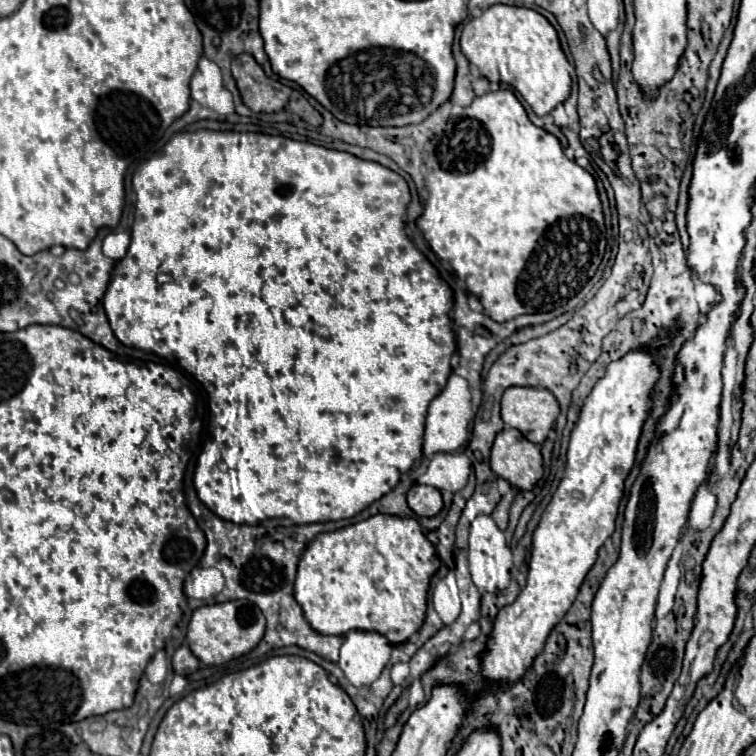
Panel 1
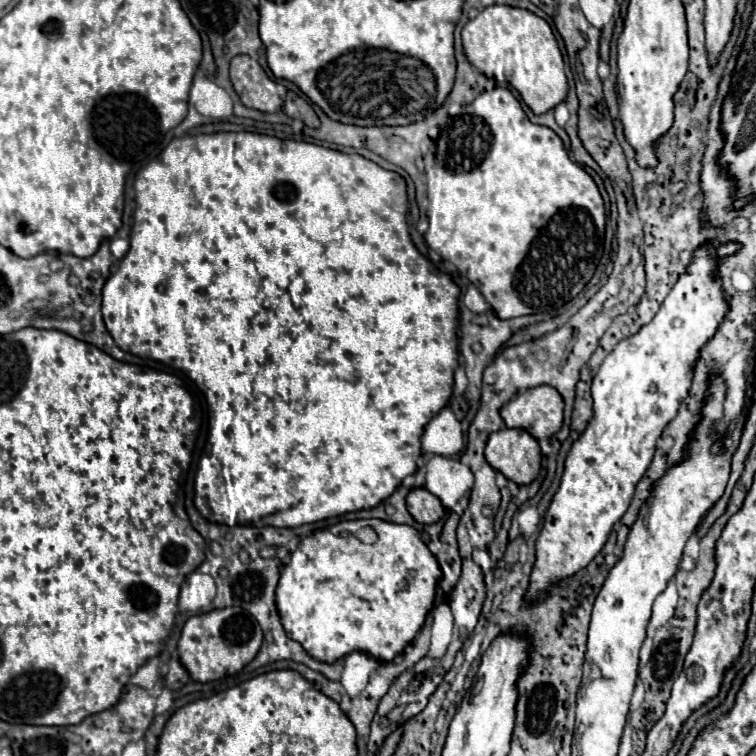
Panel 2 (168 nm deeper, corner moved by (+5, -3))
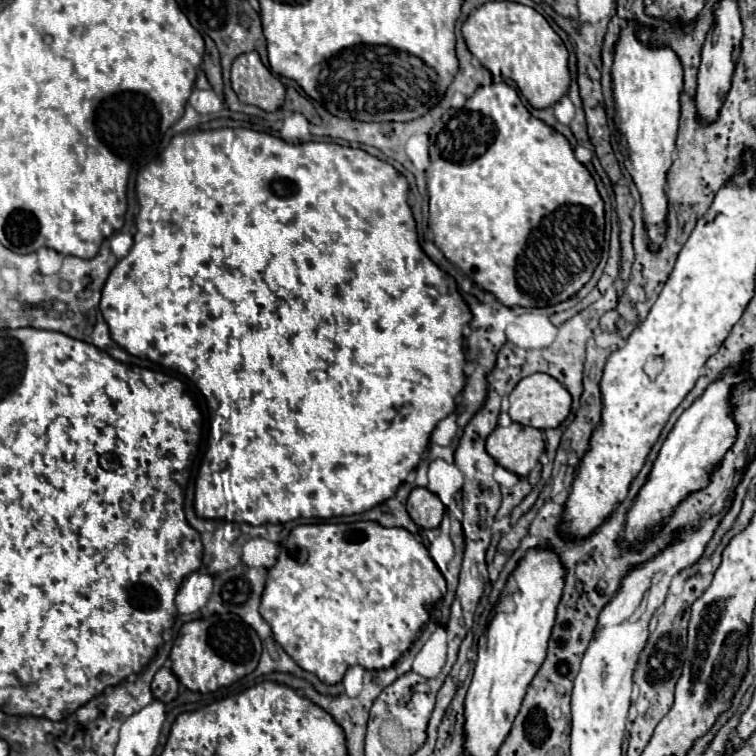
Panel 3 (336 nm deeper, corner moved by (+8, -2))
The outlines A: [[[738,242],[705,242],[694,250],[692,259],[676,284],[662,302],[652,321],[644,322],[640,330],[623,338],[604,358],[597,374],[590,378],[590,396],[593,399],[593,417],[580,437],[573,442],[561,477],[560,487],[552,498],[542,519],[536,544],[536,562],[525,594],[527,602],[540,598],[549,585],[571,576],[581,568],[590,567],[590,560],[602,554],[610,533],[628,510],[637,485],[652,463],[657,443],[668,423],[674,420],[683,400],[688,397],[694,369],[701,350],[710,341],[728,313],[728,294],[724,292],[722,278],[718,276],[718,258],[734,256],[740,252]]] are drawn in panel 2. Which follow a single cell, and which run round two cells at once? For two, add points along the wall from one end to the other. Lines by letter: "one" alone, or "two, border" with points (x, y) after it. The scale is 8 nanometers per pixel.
A: one

